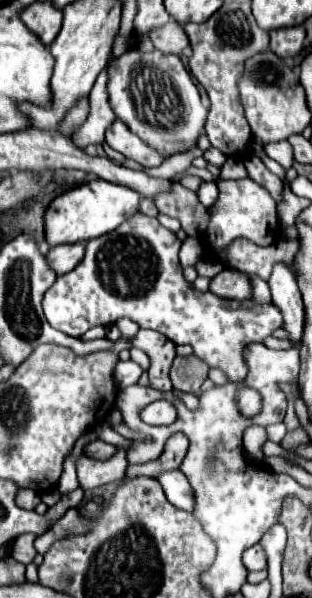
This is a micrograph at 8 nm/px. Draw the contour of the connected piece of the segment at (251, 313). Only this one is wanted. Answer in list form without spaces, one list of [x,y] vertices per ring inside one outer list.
[[[138,212],[122,226],[118,226],[118,230],[86,242],[86,256],[82,264],[78,264],[72,272],[60,276],[52,284],[52,288],[44,294],[42,308],[46,320],[50,322],[52,328],[68,336],[82,336],[88,328],[108,326],[114,324],[118,318],[126,316],[138,322],[140,328],[150,328],[164,334],[174,344],[190,344],[194,348],[194,354],[200,360],[204,360],[208,366],[222,370],[228,376],[228,382],[234,384],[242,382],[248,374],[246,362],[242,358],[244,346],[250,342],[262,342],[276,328],[280,328],[282,314],[278,312],[276,306],[258,306],[254,300],[232,302],[218,298],[212,292],[194,290],[182,278],[178,250],[180,250],[180,240],[174,236],[174,232],[160,226],[156,218],[148,218]]]

